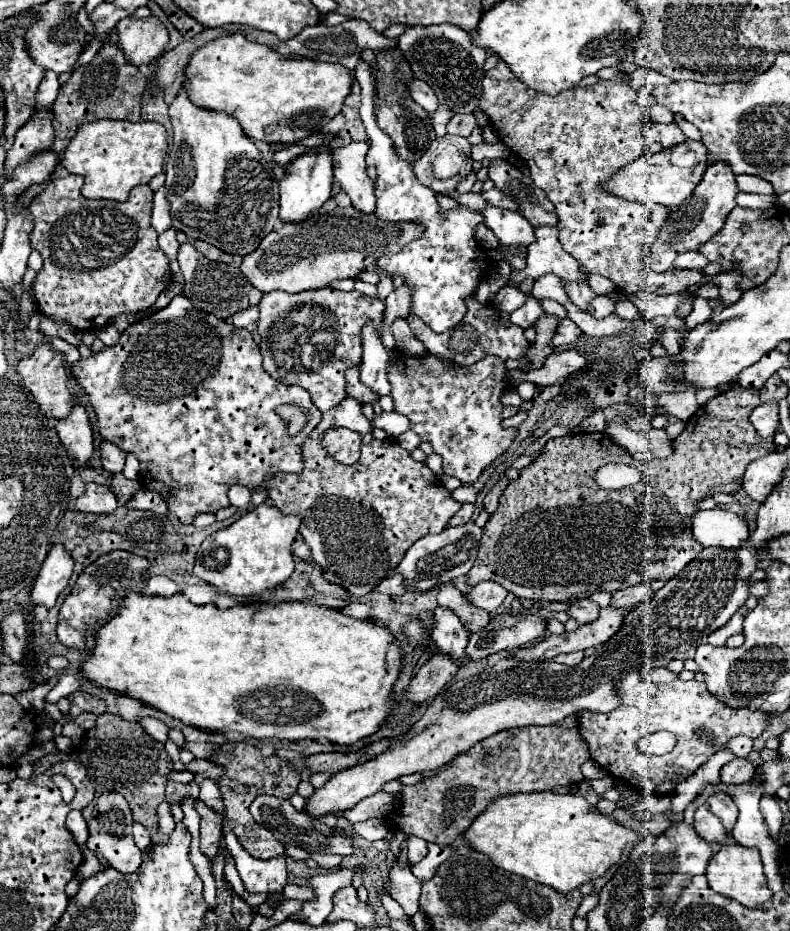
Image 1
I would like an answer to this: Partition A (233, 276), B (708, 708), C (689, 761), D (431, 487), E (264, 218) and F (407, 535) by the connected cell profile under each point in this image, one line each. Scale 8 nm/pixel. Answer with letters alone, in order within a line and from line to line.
A
B C
D F
E

